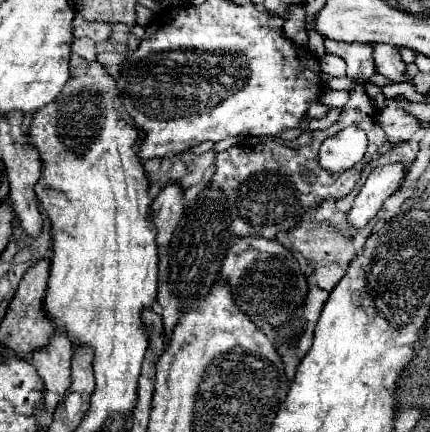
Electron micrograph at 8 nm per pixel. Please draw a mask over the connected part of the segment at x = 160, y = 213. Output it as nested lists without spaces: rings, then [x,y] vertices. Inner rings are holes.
[[[170,182],[162,188],[158,198],[152,204],[152,216],[154,216],[154,226],[158,230],[156,242],[160,246],[168,246],[172,232],[176,230],[184,210],[184,190],[178,182]]]

